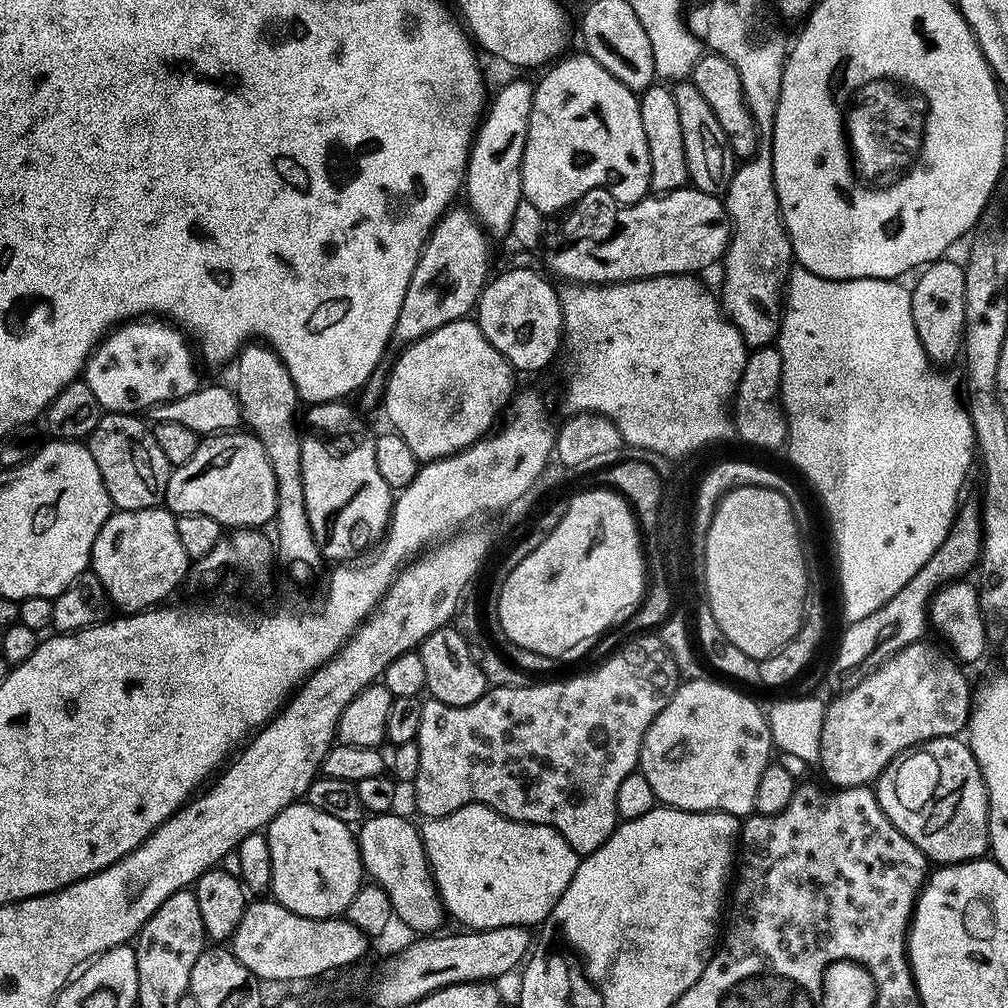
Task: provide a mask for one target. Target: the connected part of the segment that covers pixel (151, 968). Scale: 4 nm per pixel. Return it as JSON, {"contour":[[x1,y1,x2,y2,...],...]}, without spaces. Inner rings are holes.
{"contour":[[195,891,175,893,167,904,161,905,159,911,152,913,151,920,141,929,135,945,138,975,144,972,144,976,168,976,168,980,144,980,144,1000,148,1000,148,996,168,1000,168,992,172,992,172,996,184,1004,190,992,194,962,198,962,208,943,208,932,204,929],[172,976,176,976,176,980,172,980]]}

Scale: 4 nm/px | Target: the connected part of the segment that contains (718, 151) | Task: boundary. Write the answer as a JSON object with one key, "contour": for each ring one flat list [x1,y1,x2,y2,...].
{"contour":[[680,82,674,88,678,102,678,118,682,121,682,142,686,150,687,170,691,185,706,195,725,197,740,167,736,151,730,146,722,130,722,122,714,118,710,102,702,98,698,86,691,82]]}

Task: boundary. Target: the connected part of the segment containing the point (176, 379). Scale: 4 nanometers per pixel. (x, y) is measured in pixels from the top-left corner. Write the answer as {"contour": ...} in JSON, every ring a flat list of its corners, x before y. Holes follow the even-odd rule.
{"contour":[[141,318,135,321,132,327,124,326,113,331,88,357,86,384,96,384,96,380,100,380,100,376,96,376,96,372,100,372,100,356,116,356,120,364,128,364,128,360,132,360,132,368,148,368,148,372,156,376,156,380,148,380,148,388,144,388,144,384,136,384,140,376,132,376,132,384,128,384,128,388,132,388,132,396,136,396,136,400,144,400,146,410,150,410,150,402,155,402,157,405,164,404,164,398,172,400,186,398,194,394,202,384,195,366,192,365,194,348,190,340,188,345,187,339,189,340,189,337,179,327,163,319],[152,356,164,356,164,360,152,360],[140,388,144,388,144,392,140,392]]}

